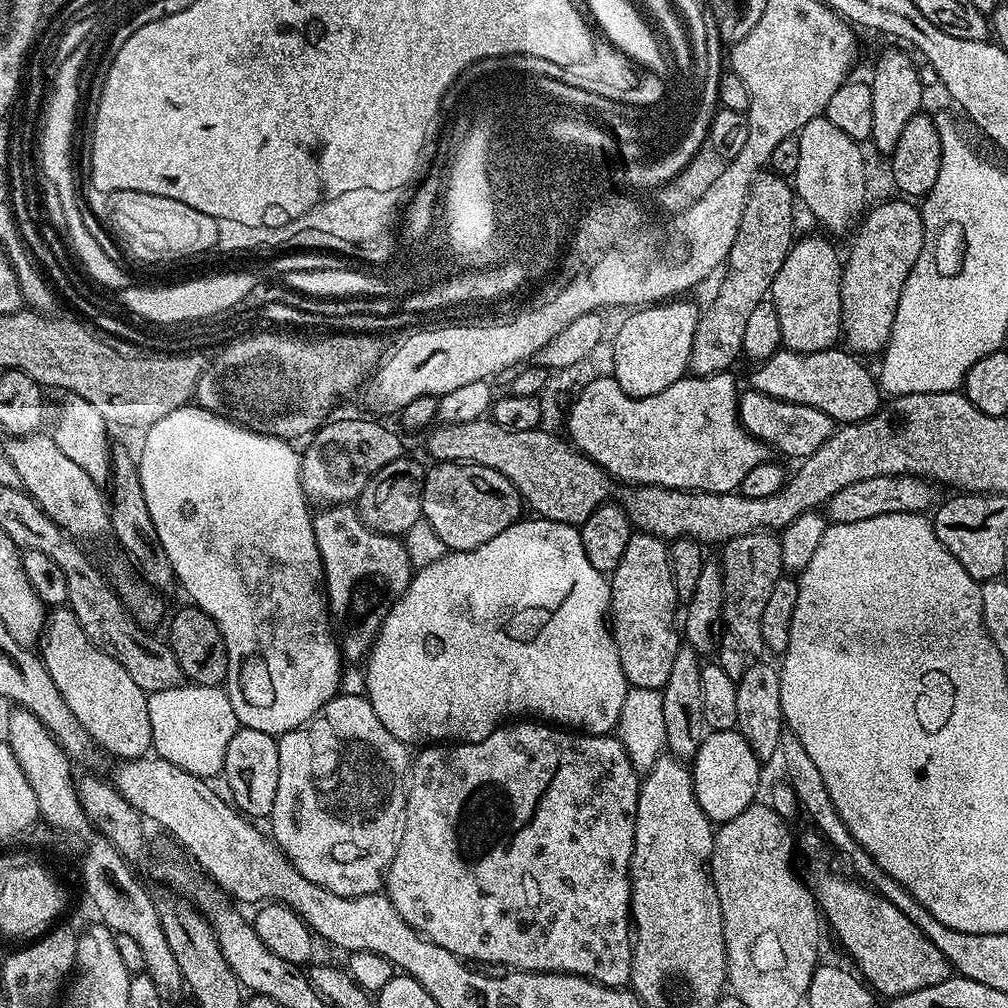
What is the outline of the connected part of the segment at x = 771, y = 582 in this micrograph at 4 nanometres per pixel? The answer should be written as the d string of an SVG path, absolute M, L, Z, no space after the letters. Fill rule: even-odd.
M755 532L739 536L727 541L723 545L724 553L718 556L718 563L722 570L722 586L724 587L724 611L722 613L722 624L727 635L738 638L738 642L744 647L749 657L756 658L764 648L764 611L772 600L772 591L776 588L780 576L784 572L782 562L782 546L779 535L770 532Z

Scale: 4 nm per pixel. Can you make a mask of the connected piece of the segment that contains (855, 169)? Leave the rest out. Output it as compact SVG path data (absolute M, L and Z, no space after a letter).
M824 115L806 122L804 129L798 133L798 139L800 153L794 177L794 192L799 203L808 207L809 214L820 220L822 227L832 232L851 233L865 211L864 199L868 196L861 145L842 134L842 130L838 130L838 126L834 126L834 122L827 120Z

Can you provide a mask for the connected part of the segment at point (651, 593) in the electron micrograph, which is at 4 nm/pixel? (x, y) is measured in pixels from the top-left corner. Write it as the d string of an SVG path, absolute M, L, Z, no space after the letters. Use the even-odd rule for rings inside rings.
M633 531L622 554L622 562L610 573L612 606L610 627L618 646L618 658L633 688L663 689L670 678L674 654L682 647L678 631L678 601L674 590L672 562L668 559L668 544L648 532Z

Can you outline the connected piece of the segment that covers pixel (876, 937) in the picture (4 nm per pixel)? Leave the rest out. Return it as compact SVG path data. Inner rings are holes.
M812 860L808 864L806 883L812 889L827 927L828 924L832 927L837 942L856 963L855 971L873 993L891 998L938 986L938 982L948 979L950 969L946 958L942 958L942 950L938 950L938 946L934 946L902 910L898 910L898 906L886 902L886 898L859 880L844 876L831 872L822 861Z

